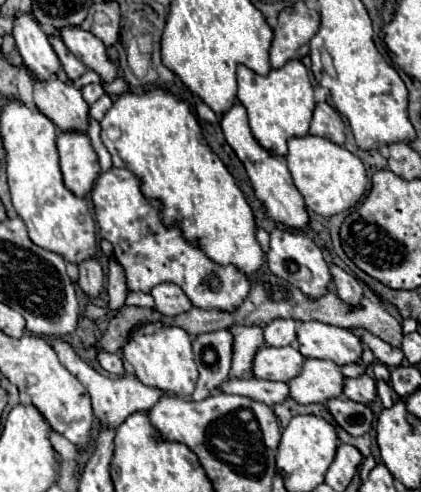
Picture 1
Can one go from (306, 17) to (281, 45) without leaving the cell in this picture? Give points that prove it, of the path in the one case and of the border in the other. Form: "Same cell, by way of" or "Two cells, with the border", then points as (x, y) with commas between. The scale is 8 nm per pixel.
Same cell, by way of (292, 23), (292, 38)

